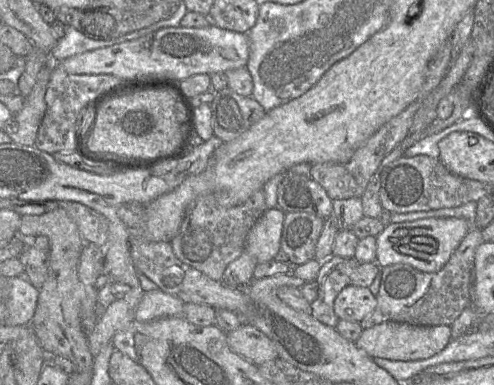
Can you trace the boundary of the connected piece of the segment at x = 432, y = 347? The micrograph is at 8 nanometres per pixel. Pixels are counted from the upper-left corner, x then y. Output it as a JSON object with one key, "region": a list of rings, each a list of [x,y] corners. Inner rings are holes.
{"region":[[[385,321],[363,330],[355,344],[371,358],[414,361],[434,356],[443,350],[450,340],[451,328],[448,325],[419,326],[396,321]]]}

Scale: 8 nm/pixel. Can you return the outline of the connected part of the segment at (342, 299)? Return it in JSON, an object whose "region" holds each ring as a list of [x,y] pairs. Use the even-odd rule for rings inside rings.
{"region":[[[347,285],[334,301],[334,312],[340,320],[360,322],[375,309],[377,297],[369,287]]]}

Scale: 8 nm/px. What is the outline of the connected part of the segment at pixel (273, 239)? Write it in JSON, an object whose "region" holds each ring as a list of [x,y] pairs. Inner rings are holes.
{"region":[[[279,208],[267,209],[250,229],[244,252],[258,264],[274,259],[280,250],[284,217],[285,212]]]}

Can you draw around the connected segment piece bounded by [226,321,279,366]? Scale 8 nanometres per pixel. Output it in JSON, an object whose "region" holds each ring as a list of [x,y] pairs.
{"region":[[[242,321],[235,330],[226,334],[231,350],[256,366],[277,357],[278,351],[272,340],[254,325]]]}

